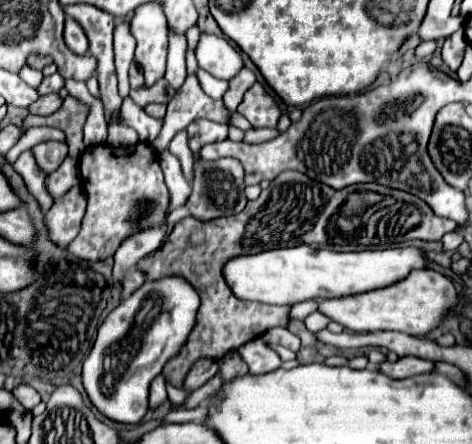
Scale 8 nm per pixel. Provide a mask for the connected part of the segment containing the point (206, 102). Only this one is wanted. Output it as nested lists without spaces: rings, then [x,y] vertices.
[[[195,73],[187,75],[181,89],[175,93],[175,97],[167,105],[165,125],[159,133],[159,137],[151,143],[157,153],[161,153],[175,133],[185,129],[195,119],[211,119],[217,123],[227,123],[229,111],[223,105],[223,101],[215,101],[199,85],[199,79]]]

